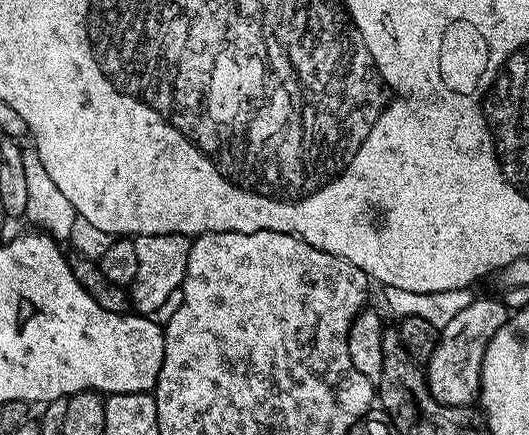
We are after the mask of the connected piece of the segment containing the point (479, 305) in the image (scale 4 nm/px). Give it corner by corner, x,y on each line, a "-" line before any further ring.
475,298
471,305
466,306
465,310
441,329
436,348
425,362
427,388
437,403
450,408
465,408
476,403
485,350
493,334
497,334
497,330
505,326
508,315
509,308
501,301

